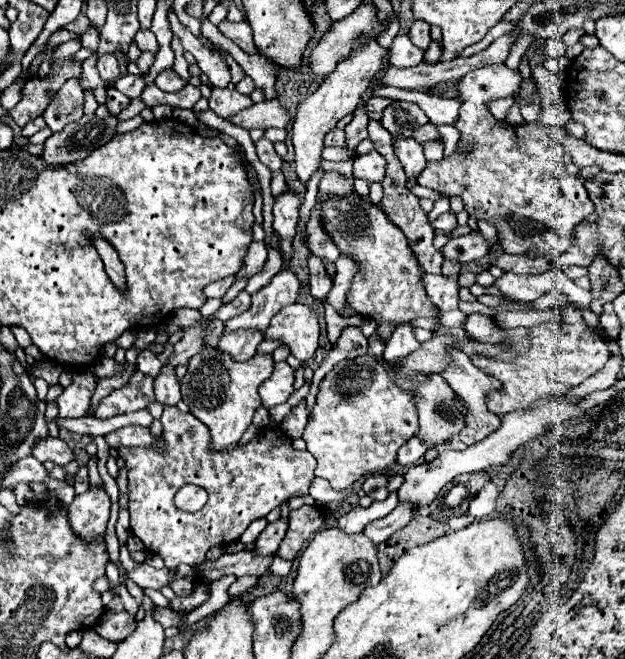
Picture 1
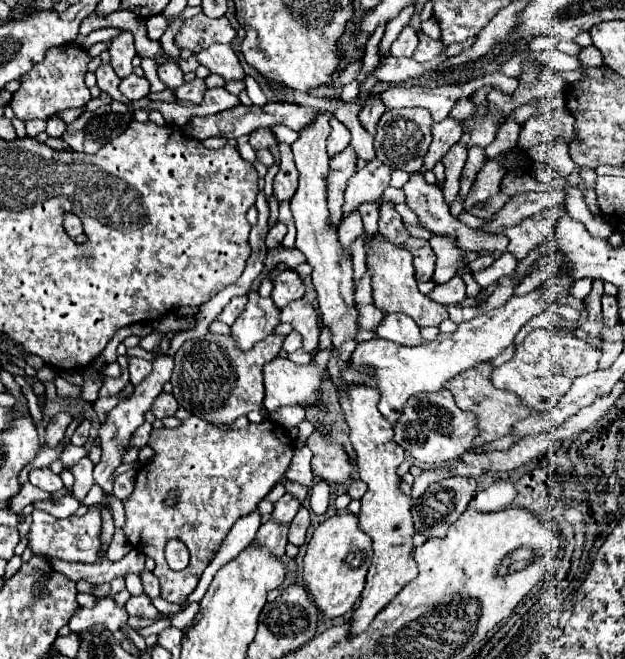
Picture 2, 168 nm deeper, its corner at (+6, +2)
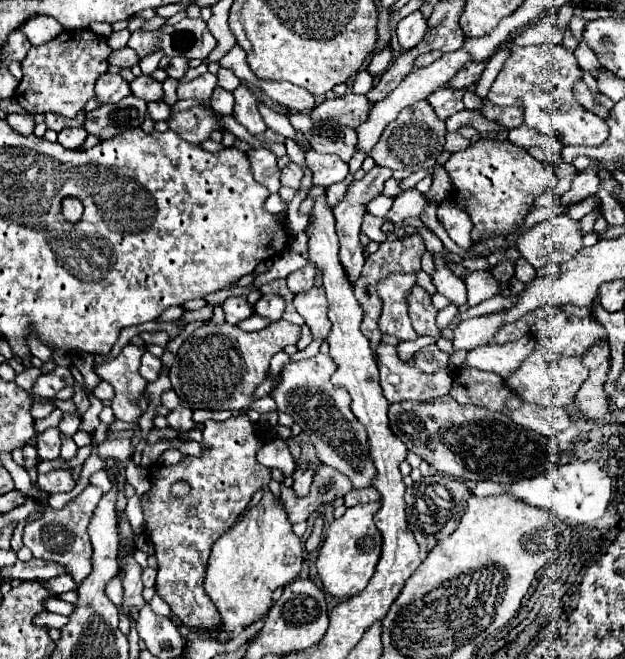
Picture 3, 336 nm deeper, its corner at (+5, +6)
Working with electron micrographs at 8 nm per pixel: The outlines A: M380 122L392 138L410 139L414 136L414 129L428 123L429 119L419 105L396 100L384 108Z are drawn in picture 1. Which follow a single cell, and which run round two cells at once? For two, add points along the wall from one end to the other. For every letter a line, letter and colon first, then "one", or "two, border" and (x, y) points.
A: one

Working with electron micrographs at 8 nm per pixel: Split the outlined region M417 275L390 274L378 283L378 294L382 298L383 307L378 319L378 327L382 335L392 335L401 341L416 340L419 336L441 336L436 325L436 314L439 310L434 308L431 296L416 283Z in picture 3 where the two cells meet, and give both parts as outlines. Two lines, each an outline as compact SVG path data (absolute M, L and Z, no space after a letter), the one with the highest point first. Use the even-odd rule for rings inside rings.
M390 274L378 283L378 294L383 302L378 319L382 335L392 335L401 341L412 341L419 337L413 328L407 305L407 295L416 280L417 275L414 274Z
M418 283L414 284L407 295L407 305L413 328L419 336L441 336L441 331L436 325L436 314L439 310L434 308L430 294Z

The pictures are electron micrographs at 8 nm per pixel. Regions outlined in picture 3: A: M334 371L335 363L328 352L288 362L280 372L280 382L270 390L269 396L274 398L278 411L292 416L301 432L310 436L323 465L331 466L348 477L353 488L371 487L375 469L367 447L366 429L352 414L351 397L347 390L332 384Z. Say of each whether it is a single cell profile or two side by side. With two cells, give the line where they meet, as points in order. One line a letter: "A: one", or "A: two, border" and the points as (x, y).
A: one

